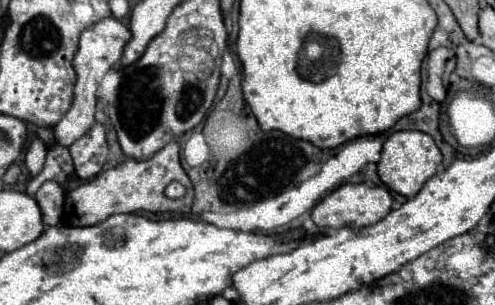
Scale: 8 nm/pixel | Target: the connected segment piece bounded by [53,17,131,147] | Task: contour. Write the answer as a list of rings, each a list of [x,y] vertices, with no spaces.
[[[107,17],[101,19],[99,23],[95,23],[93,27],[85,29],[81,33],[79,39],[79,49],[77,55],[73,59],[73,67],[77,71],[77,83],[75,83],[75,97],[73,97],[73,105],[71,109],[65,113],[65,117],[57,123],[55,131],[55,139],[59,141],[59,145],[69,147],[73,141],[77,141],[79,137],[83,137],[93,125],[95,125],[95,91],[99,81],[103,79],[103,75],[121,59],[123,49],[127,45],[127,41],[131,39],[131,31],[127,25],[123,25],[119,19],[115,17]]]

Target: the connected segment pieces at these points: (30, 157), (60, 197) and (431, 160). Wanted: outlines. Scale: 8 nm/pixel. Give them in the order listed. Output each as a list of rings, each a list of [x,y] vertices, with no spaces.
[[[31,139],[25,151],[25,165],[31,171],[31,175],[37,175],[43,169],[45,163],[45,155],[47,155],[47,145],[41,139]]]
[[[45,181],[39,191],[35,193],[35,199],[41,207],[43,213],[43,223],[45,225],[57,225],[63,213],[63,203],[65,203],[65,191],[59,183],[55,181]]]
[[[397,131],[391,133],[383,145],[383,153],[377,163],[377,173],[381,181],[395,193],[415,197],[425,185],[425,181],[443,169],[442,161],[443,155],[431,135],[421,131]]]

